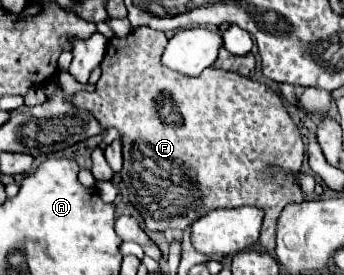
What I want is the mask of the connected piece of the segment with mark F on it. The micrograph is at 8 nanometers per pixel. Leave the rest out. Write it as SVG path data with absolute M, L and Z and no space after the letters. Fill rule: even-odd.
M135 27L127 37L113 37L113 39L109 39L107 55L105 55L105 59L101 63L101 79L97 81L95 91L93 93L87 93L87 91L75 93L71 103L75 103L75 107L79 107L81 111L87 111L87 113L95 115L95 119L99 121L99 125L103 129L115 127L119 131L121 143L123 143L123 169L119 173L121 175L121 185L127 189L129 201L141 213L141 217L145 221L145 227L149 231L163 233L165 229L187 229L191 223L195 223L197 219L201 219L209 211L253 205L253 207L259 207L259 209L265 211L263 227L261 227L261 235L259 235L259 245L265 251L269 251L269 255L271 255L273 249L275 249L275 221L277 221L279 213L283 211L283 207L287 203L297 203L297 201L303 201L305 197L303 197L301 189L295 183L291 183L289 179L281 179L281 177L267 179L267 177L261 177L259 173L265 167L265 163L275 163L275 165L283 167L285 171L295 171L295 173L301 169L301 161L303 161L305 149L303 149L303 141L301 141L299 129L295 127L295 123L291 121L289 113L285 111L279 95L273 93L269 87L265 87L265 85L261 85L261 83L257 83L257 81L253 81L249 77L243 77L243 75L237 75L237 73L231 73L231 71L223 71L223 69L217 69L217 67L205 69L199 77L187 77L187 75L181 75L181 73L175 73L175 71L167 69L165 65L161 65L161 55L167 43L168 38L165 37L165 33L149 29L149 27Z

